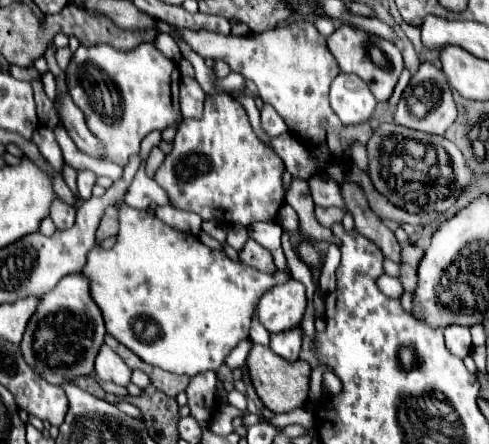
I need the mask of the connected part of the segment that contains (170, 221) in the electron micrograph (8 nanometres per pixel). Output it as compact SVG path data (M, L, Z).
M161 206L161 208L155 208L155 216L159 220L163 220L167 226L175 228L175 230L181 230L181 232L191 232L195 236L199 236L203 230L201 230L201 218L193 212L185 212L185 210L177 210L173 206Z

